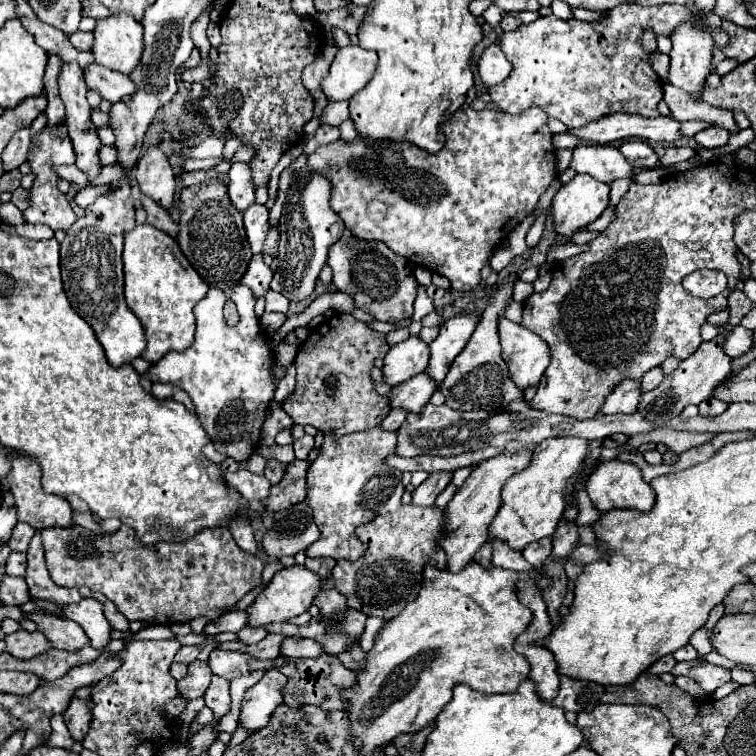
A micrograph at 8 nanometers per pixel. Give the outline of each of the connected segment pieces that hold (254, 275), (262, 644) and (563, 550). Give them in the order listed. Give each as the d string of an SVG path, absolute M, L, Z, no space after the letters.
M253 255L247 273L243 275L241 285L251 287L251 291L255 293L255 297L263 297L269 291L269 283L273 279L273 271L271 267L263 261L261 255Z
M271 633L267 635L263 641L259 641L257 645L243 645L239 641L235 641L235 649L237 651L247 651L251 653L255 659L275 659L281 653L281 643L283 643L285 635L277 635Z
M561 521L559 529L553 535L553 557L567 557L575 549L579 541L577 533L577 523L575 521Z

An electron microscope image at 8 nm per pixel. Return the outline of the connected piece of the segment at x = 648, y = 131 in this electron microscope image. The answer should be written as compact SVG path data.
M613 113L607 117L601 117L597 121L591 121L589 125L583 125L579 129L569 129L571 135L587 141L587 143L599 143L609 145L613 141L623 139L643 139L649 143L673 143L681 139L679 135L681 123L671 117L637 117L629 113Z

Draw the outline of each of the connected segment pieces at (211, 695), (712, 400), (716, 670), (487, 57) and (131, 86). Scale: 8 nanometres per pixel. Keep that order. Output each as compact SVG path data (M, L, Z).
M213 675L211 685L205 691L205 705L209 709L213 709L213 713L217 717L223 717L225 713L229 713L231 693L229 693L229 681L227 679L223 679L219 675Z
M707 397L707 401L701 401L698 405L699 414L705 417L716 417L727 409L727 403L719 401L717 397Z
M685 661L685 663L677 663L671 671L671 675L687 675L693 681L697 681L705 693L713 693L719 685L727 683L731 679L729 669L725 667L717 667L713 663L707 661Z
M489 45L481 59L479 59L479 75L481 75L481 81L485 85L497 85L501 83L503 79L507 79L507 75L511 73L513 65L507 61L507 57L503 55L503 51L497 47L497 45Z
M97 63L91 65L91 69L85 69L85 81L89 89L95 89L103 95L103 99L117 103L125 95L133 95L137 91L137 85L131 81L129 75L99 67Z

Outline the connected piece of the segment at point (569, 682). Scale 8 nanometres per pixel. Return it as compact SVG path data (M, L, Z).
M559 673L561 687L557 697L553 699L553 705L563 707L565 711L593 711L593 707L599 703L599 699L605 693L605 687L593 681L583 681L583 679L573 679L563 673Z

